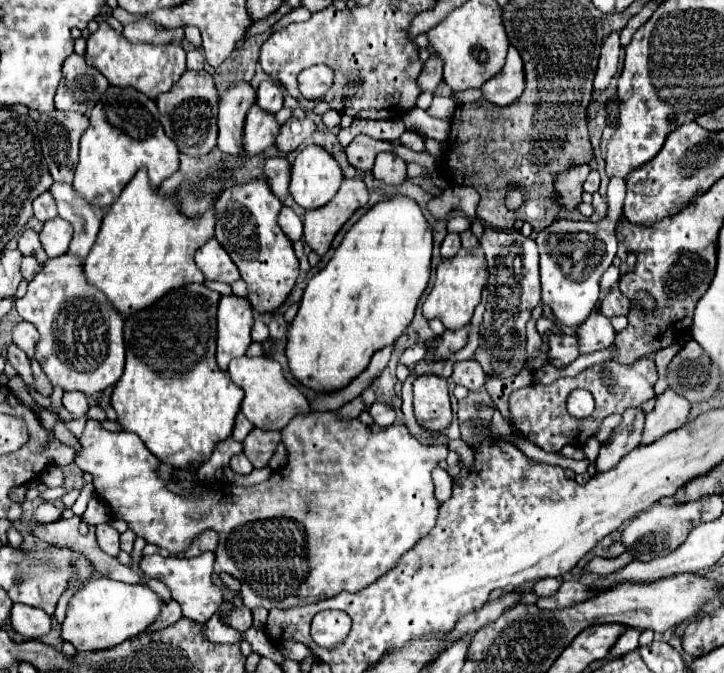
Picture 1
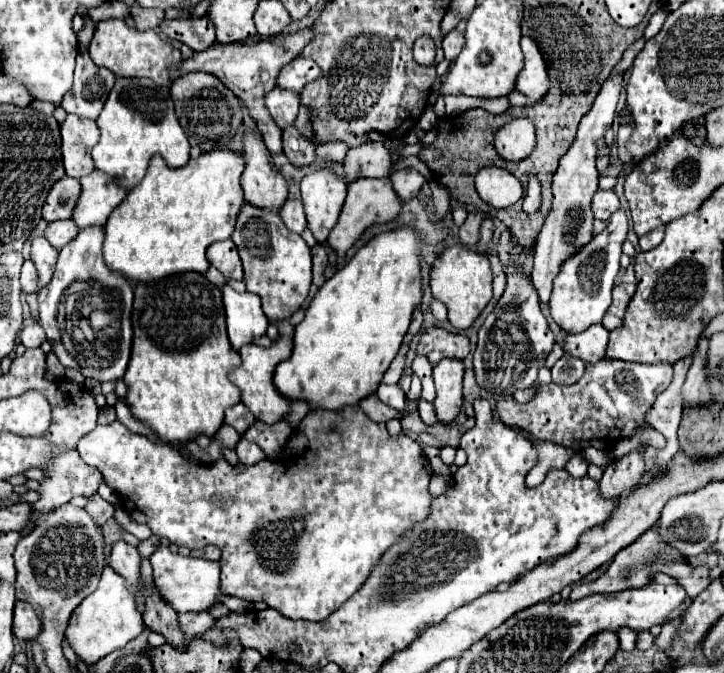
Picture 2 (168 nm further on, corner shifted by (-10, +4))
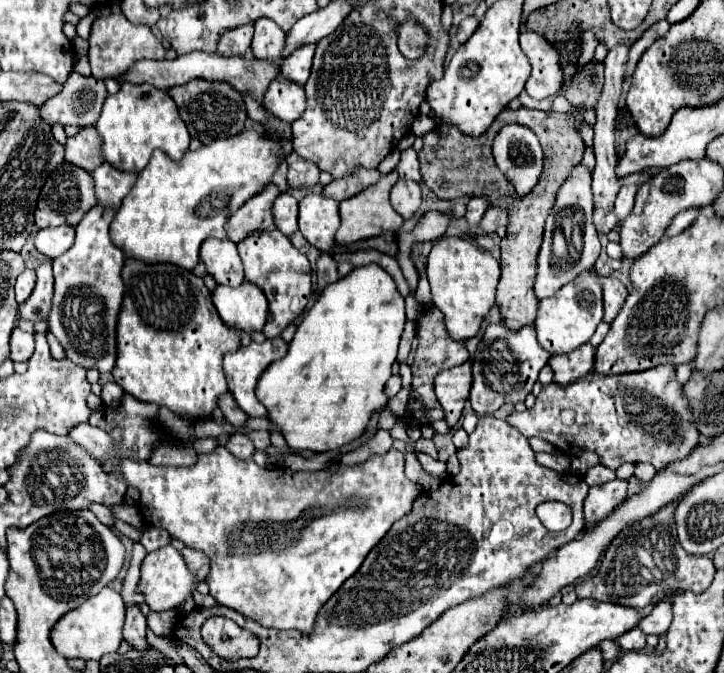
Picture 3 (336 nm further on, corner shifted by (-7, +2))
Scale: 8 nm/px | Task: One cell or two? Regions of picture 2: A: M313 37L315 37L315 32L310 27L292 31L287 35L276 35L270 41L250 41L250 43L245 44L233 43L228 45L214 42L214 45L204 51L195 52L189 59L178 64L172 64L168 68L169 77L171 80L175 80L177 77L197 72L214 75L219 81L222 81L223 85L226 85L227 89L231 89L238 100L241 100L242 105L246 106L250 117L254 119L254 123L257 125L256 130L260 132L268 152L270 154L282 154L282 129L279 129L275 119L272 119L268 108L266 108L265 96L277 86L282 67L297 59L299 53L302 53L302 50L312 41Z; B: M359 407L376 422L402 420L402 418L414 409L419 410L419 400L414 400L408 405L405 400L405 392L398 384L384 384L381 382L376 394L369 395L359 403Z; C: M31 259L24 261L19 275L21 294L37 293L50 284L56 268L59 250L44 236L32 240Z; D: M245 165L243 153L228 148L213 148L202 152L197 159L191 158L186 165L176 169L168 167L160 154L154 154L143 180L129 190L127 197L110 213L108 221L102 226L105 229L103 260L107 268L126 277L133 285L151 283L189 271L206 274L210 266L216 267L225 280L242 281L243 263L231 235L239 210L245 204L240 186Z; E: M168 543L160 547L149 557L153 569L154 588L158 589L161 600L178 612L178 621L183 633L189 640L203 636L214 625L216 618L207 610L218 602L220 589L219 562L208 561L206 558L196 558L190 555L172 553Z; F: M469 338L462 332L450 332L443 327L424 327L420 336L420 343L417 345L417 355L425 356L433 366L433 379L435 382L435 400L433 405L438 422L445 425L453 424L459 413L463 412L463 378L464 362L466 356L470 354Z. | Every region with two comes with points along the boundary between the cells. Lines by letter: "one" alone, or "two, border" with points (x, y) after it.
A: one
B: two, border (376, 394), (384, 403), (396, 409), (402, 408), (406, 403)
C: two, border (31, 259), (37, 273), (37, 291)
D: two, border (230, 239), (216, 240), (206, 248), (204, 252), (207, 261), (211, 265)
E: two, border (206, 611), (189, 611), (178, 614)
F: two, border (461, 360), (444, 357), (433, 366)

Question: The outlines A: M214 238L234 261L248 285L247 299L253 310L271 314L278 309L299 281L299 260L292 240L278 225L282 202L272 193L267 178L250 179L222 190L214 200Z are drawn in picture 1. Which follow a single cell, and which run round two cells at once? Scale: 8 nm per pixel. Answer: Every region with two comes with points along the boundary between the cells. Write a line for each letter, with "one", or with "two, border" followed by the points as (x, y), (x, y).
A: one

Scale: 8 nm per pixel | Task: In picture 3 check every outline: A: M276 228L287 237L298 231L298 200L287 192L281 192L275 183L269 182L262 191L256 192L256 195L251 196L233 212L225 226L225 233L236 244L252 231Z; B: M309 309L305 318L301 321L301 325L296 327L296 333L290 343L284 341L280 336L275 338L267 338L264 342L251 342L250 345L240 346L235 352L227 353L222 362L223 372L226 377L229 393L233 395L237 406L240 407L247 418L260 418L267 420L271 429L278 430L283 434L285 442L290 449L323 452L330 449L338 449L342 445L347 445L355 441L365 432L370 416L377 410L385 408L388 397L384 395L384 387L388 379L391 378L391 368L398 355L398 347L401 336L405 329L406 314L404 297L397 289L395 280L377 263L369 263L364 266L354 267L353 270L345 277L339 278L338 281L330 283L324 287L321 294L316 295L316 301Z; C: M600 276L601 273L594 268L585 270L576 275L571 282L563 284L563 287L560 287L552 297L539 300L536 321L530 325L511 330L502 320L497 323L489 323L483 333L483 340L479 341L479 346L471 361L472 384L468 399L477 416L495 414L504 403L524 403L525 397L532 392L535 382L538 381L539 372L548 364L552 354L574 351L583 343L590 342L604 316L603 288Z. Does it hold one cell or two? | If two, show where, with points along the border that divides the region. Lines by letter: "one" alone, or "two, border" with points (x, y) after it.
A: two, border (282, 192), (272, 203), (271, 207), (276, 227)
B: two, border (290, 343), (287, 352), (258, 377), (255, 386), (256, 398), (266, 408), (267, 419)
C: two, border (534, 323), (538, 342), (551, 354)

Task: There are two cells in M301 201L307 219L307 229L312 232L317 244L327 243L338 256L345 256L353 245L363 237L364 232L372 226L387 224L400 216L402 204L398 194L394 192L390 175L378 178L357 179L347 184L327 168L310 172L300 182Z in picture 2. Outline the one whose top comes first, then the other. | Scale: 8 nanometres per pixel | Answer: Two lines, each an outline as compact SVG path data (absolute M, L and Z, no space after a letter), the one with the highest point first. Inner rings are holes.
M327 168L310 172L300 182L301 201L307 219L307 229L312 232L317 244L328 242L328 236L338 223L342 206L347 196L347 183Z
M390 175L378 178L357 179L347 184L347 196L342 206L338 223L330 236L328 243L338 256L345 256L353 245L363 237L364 232L370 230L372 226L387 224L400 216L402 204L398 194L394 192Z

